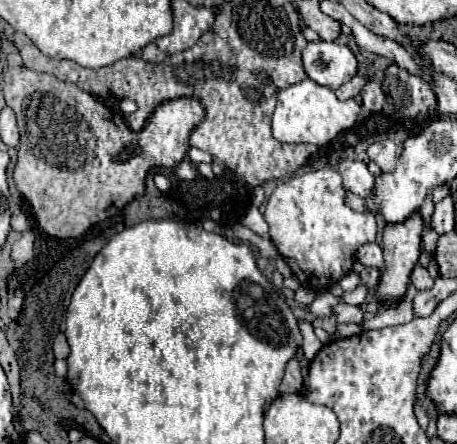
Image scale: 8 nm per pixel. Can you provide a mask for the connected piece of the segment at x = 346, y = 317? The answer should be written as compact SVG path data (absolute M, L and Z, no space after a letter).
M338 304L336 308L336 322L338 324L360 324L362 322L362 308L360 306L346 306Z

